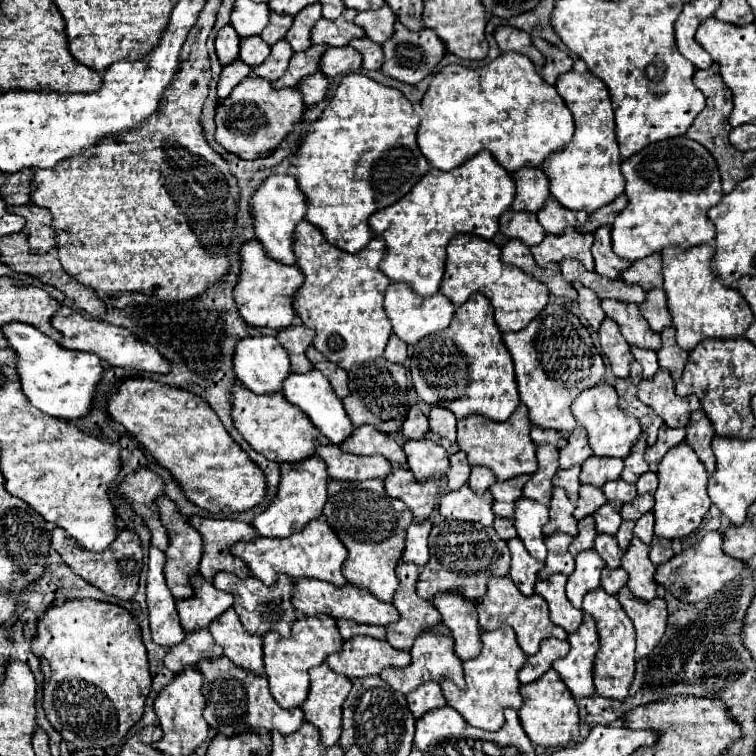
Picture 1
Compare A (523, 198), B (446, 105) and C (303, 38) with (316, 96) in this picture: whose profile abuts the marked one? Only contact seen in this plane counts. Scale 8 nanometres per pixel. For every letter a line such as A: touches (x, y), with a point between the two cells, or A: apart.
A: apart
B: apart
C: apart

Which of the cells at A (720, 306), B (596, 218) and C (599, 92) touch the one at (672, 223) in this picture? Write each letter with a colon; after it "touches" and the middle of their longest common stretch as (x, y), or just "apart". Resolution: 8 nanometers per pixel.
A: touches (685, 248)
B: touches (622, 208)
C: touches (623, 175)

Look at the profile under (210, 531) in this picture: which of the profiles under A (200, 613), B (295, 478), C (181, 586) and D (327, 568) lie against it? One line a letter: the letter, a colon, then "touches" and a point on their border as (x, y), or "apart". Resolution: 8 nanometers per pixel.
A: touches (203, 577)
B: touches (253, 528)
C: touches (201, 540)
D: touches (239, 557)

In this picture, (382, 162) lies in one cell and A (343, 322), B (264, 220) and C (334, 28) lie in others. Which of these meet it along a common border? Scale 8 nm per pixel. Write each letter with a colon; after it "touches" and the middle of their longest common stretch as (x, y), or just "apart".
A: touches (333, 243)
B: touches (303, 195)
C: apart

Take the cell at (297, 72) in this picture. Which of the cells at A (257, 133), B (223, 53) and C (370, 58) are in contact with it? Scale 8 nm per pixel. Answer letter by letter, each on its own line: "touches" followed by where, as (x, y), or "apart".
A: touches (281, 87)
B: apart
C: apart

